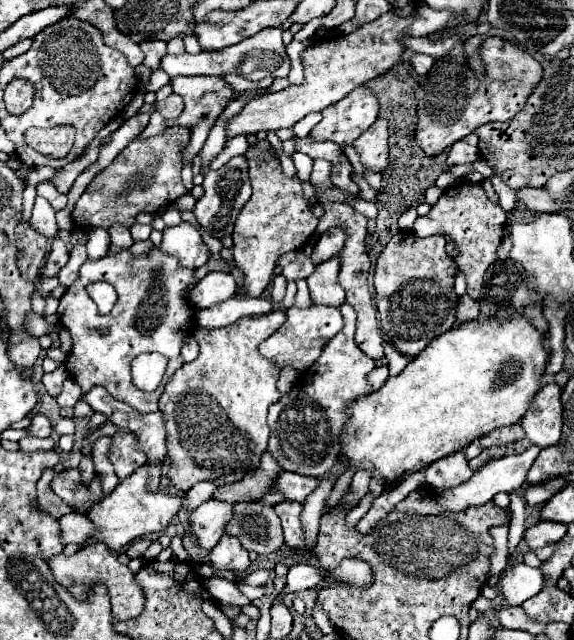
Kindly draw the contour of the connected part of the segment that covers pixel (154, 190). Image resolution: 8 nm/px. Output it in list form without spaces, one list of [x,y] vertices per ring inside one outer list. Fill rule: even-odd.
[[[166,127],[162,133],[148,139],[132,139],[120,155],[102,169],[80,195],[72,209],[72,219],[76,227],[104,227],[108,229],[112,223],[122,223],[130,227],[136,221],[136,213],[150,211],[158,213],[158,209],[172,205],[186,191],[180,189],[180,149],[188,143],[188,133],[182,127]]]

